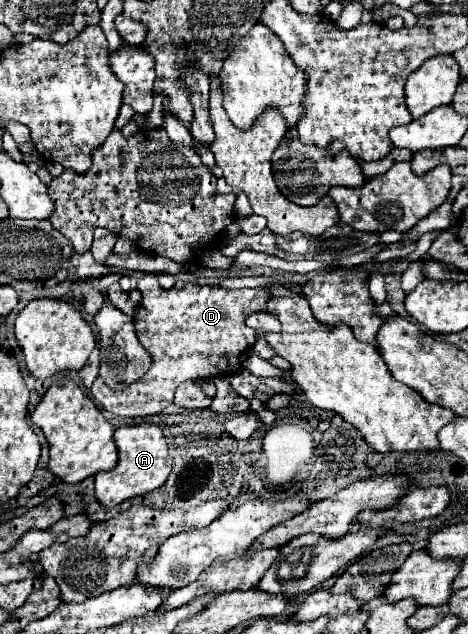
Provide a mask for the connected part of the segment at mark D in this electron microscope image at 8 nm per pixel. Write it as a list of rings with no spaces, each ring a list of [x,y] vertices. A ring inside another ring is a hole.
[[[155,275],[141,277],[137,287],[143,293],[141,305],[137,305],[135,311],[135,329],[141,345],[151,355],[151,367],[149,371],[135,383],[125,385],[123,391],[115,391],[101,377],[97,377],[91,385],[93,399],[107,409],[113,415],[125,415],[125,417],[143,417],[161,413],[165,407],[173,403],[173,391],[185,381],[185,379],[205,379],[205,377],[221,377],[229,375],[233,371],[239,371],[243,367],[243,353],[255,343],[255,333],[245,325],[245,317],[255,311],[267,311],[267,289],[223,289],[217,285],[199,285],[195,281],[177,281],[171,289],[163,289],[157,283]]]

